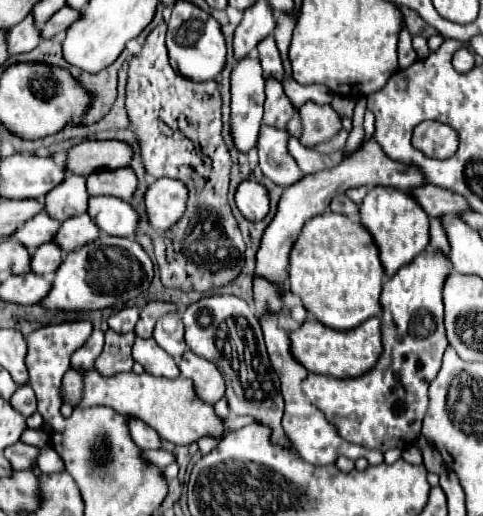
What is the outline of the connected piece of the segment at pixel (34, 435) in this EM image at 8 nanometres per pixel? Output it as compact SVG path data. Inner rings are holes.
M27 428L22 433L20 440L26 444L41 447L46 444L49 444L50 437L49 435L43 433L41 430ZM43 434L44 434L44 440L43 440Z

